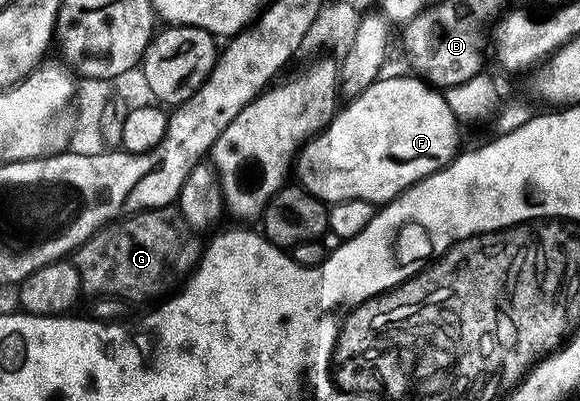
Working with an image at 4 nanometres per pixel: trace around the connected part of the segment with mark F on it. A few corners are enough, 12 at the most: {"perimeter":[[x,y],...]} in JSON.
{"perimeter":[[381,76],[295,163],[325,204],[387,204],[456,157],[427,81]]}

